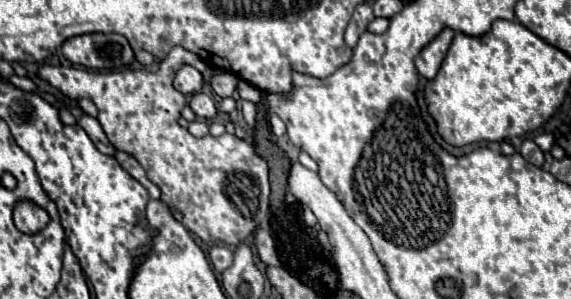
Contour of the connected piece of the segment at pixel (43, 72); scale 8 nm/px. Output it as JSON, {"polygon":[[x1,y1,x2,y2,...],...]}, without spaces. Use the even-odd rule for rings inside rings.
{"polygon":[[174,47,168,57,160,63,160,69,150,72,146,69,123,68,117,71,88,71,82,67,54,67,54,65,42,65,36,75,44,81,48,81,52,87,60,89,66,97,78,99,86,97,98,107,98,121,108,137,108,141,128,155,132,155,142,169,146,171,148,179,158,185,160,199,178,209,182,213,182,225,198,235,204,243,226,243,226,245,238,245,246,241,246,237,252,235,252,231,260,225,262,219,268,215,268,195,270,195,270,183,268,183,268,165,262,157,256,155,254,145,248,141,240,141,238,137,224,133,220,137,206,135,202,139,190,135,188,129,178,125,178,117,182,107,186,105,186,95,174,89,172,81,176,71,186,63,202,63,196,53,190,53,182,47]]}

